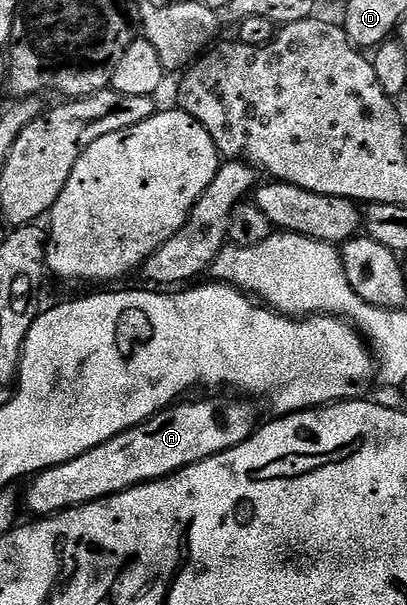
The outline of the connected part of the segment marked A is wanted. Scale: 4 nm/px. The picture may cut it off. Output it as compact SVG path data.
M232 398L236 399L200 399L197 403L177 402L164 411L158 412L157 415L151 415L146 422L130 427L118 437L82 453L82 457L74 457L74 461L66 461L62 465L39 472L29 482L33 483L29 485L28 492L25 495L23 492L23 506L25 503L36 517L56 515L59 511L69 511L72 507L81 507L87 503L117 495L120 491L137 487L140 483L151 483L153 479L165 479L166 476L181 471L184 467L194 465L206 457L214 457L246 441L258 426L256 411L248 404L251 402L247 398Z

